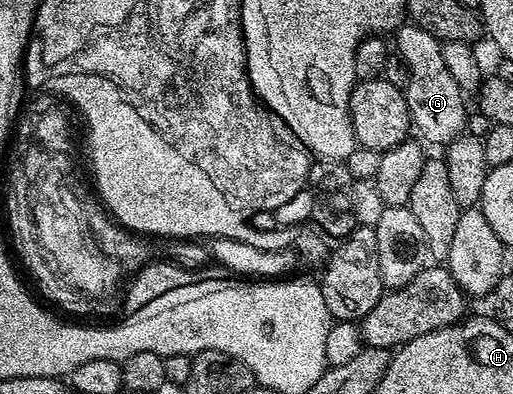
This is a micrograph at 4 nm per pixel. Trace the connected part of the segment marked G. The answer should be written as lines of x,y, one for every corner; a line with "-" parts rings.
409,23
399,25
393,37
398,44
397,56
401,57
408,67
408,83
404,92
411,126
416,133
419,133
417,136
423,142
431,141
434,145
445,147
451,141
463,136
467,98
460,91
460,87
456,87
456,79
452,79
452,74
448,72
448,67
444,64
443,42
428,35
428,31
424,31
418,25

